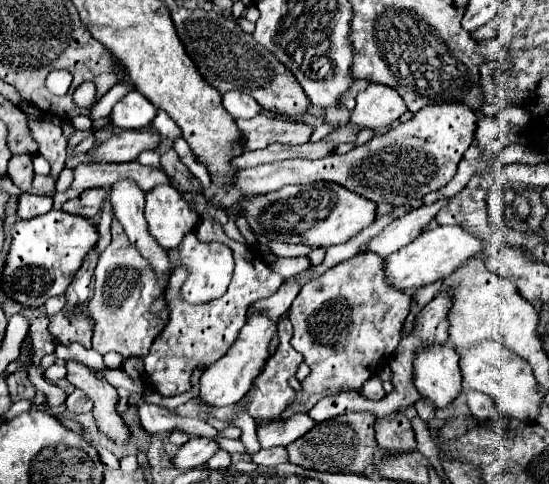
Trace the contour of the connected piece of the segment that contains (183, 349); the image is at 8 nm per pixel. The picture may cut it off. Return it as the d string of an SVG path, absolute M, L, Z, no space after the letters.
M206 218L206 220L202 220L202 224L198 224L196 236L202 242L222 242L222 244L230 246L234 252L236 268L234 268L232 282L230 282L226 294L216 300L210 300L206 304L188 304L184 301L180 295L180 287L187 279L187 267L182 266L173 271L168 288L165 290L165 299L170 304L170 320L166 322L166 326L154 340L150 354L144 358L146 378L156 388L156 392L162 396L174 396L174 394L186 392L190 388L192 370L196 366L214 364L232 346L240 328L244 326L248 308L258 300L270 298L280 288L280 276L268 270L262 257L259 260L254 258L254 254L250 252L250 248L246 244L232 242L224 234L222 224Z

